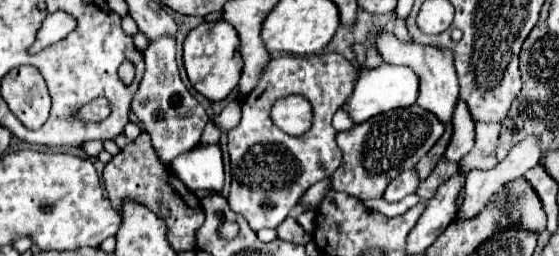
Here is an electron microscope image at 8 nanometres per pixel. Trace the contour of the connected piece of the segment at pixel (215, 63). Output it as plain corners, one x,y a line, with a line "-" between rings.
203,22
197,28
193,28
185,38
185,70
189,76
189,82
193,88
209,98
211,102
225,100
231,90
239,84
239,72
243,70
243,60
239,56
239,34
235,28
225,22

